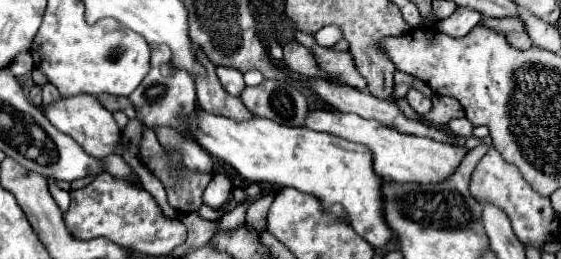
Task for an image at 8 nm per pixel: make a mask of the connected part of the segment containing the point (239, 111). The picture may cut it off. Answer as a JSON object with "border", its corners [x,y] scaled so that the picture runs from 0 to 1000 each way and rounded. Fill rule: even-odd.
{"border":[[[355,197],[358,243],[369,259],[369,297],[365,305],[348,305],[351,328],[351,398],[358,405],[362,429],[380,436],[380,444],[398,444],[419,467],[437,467],[447,459],[451,436],[433,405],[426,375],[412,375],[390,320],[383,290],[383,251],[365,220],[362,197]]]}

